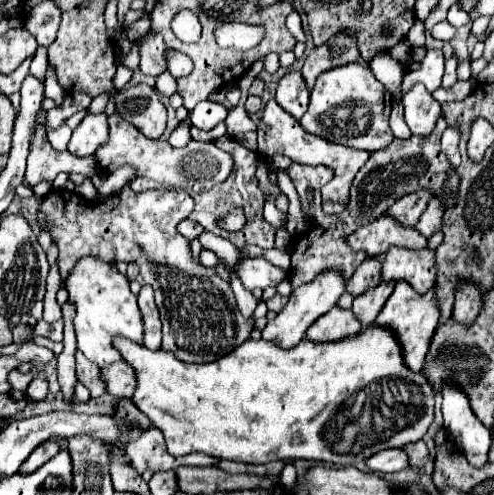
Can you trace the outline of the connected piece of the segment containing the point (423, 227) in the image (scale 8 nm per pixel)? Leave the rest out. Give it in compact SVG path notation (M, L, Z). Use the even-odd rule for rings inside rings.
M435 198L433 202L429 202L429 208L421 214L419 224L415 228L421 230L421 234L429 238L433 232L437 232L441 228L441 216L443 216L443 212L439 208L439 200Z

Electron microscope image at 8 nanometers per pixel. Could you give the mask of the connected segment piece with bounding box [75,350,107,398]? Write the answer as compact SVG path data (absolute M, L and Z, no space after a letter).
M77 350L77 380L87 386L91 392L91 398L97 398L107 392L107 382L101 378L101 368L97 368L93 362L89 362L79 350Z

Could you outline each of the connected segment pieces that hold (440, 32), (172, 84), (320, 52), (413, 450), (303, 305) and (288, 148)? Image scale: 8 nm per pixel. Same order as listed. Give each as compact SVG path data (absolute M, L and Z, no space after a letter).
M447 20L436 23L431 29L431 34L435 39L442 41L451 40L456 33L456 28L448 23Z
M163 70L163 72L157 76L157 90L159 90L161 94L167 94L167 96L171 96L171 94L177 90L177 82L175 82L175 78L169 74L169 70Z
M341 30L335 36L331 36L325 44L315 46L309 52L309 56L303 62L301 74L307 82L307 88L311 90L321 72L351 64L351 62L359 62L359 60L361 60L361 52L357 46L357 38Z
M423 440L413 442L413 444L407 444L405 450L409 452L409 462L411 462L411 466L423 466L423 464L427 464L427 460L429 460L429 450L427 450L427 446L425 446Z
M327 268L323 270L321 274L317 274L311 282L307 284L301 284L293 290L293 294L289 296L289 302L287 306L277 314L275 320L271 320L265 328L263 328L263 338L265 340L273 340L277 342L279 346L283 348L291 348L295 346L299 340L305 338L305 330L319 318L323 316L325 312L329 312L337 300L343 296L345 292L345 286L347 286L347 278L343 276L343 272L335 270L335 268Z
M269 100L265 104L265 112L263 112L263 118L257 126L257 134L259 134L259 152L267 158L271 158L275 154L283 154L283 156L289 156L293 162L299 162L299 164L309 164L309 166L323 164L323 166L333 168L335 178L327 186L323 186L323 190L321 190L323 210L329 214L337 214L345 208L347 198L349 198L349 184L351 184L353 176L357 174L357 170L367 162L369 152L357 150L351 146L343 146L343 144L333 144L329 140L323 140L319 136L305 132L301 128L299 120L295 120L289 112L285 112L275 100Z

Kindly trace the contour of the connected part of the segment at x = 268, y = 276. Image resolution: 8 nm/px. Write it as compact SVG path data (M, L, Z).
M243 258L235 264L235 272L247 290L277 286L285 278L283 270L263 258Z

